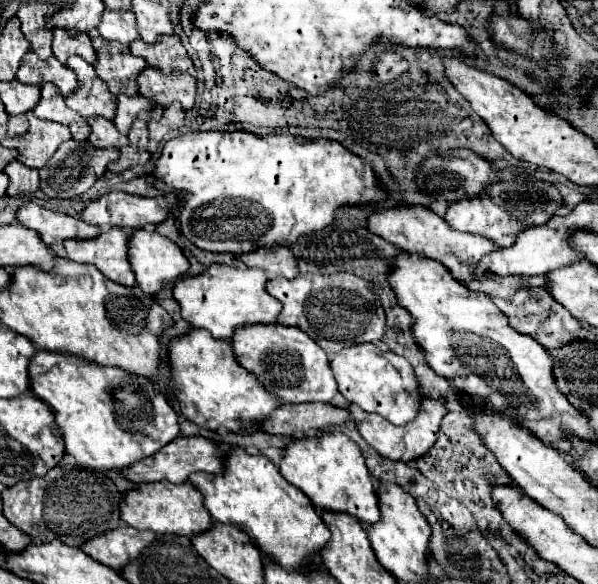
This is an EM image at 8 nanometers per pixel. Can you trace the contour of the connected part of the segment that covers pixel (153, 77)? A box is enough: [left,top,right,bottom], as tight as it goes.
[137,66,195,110]

